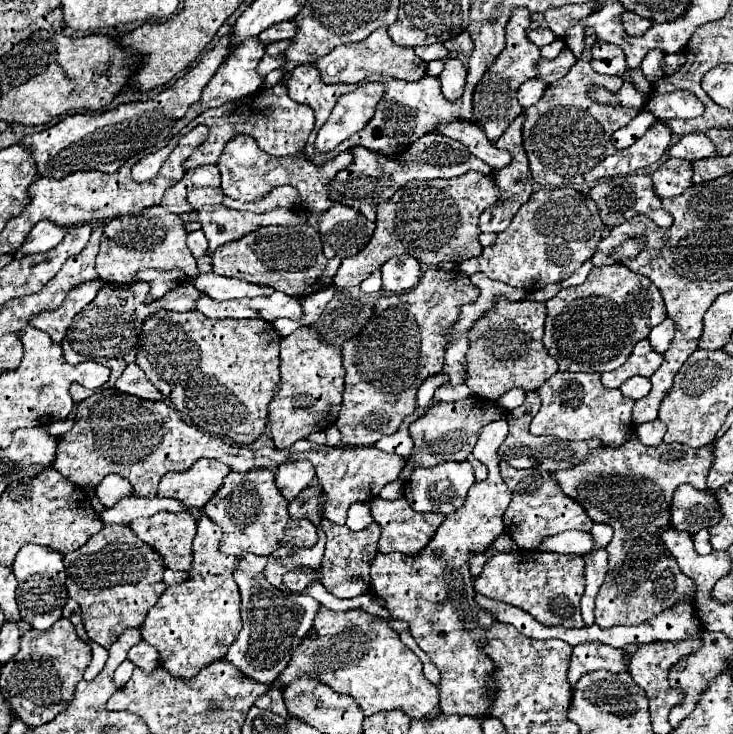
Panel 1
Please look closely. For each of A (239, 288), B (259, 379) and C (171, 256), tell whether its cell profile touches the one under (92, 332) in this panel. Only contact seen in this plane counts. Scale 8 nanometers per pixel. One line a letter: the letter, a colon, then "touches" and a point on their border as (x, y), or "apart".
A: touches (195, 288)
B: touches (153, 315)
C: touches (120, 283)

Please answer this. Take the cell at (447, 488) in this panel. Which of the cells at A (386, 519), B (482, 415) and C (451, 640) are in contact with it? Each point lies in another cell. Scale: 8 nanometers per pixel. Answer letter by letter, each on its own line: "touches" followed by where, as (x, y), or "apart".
A: touches (422, 512)
B: touches (433, 466)
C: touches (464, 500)

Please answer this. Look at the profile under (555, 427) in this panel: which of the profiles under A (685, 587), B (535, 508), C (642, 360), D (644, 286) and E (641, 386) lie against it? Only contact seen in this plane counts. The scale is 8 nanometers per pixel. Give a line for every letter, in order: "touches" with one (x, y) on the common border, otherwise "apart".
A: touches (622, 443)
B: apart
C: touches (606, 386)
D: touches (580, 371)
E: touches (624, 395)

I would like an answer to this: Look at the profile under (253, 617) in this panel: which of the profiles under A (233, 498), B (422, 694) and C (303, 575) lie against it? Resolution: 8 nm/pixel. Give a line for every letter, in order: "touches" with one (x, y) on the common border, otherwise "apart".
A: touches (253, 553)
B: touches (290, 659)
C: touches (292, 591)

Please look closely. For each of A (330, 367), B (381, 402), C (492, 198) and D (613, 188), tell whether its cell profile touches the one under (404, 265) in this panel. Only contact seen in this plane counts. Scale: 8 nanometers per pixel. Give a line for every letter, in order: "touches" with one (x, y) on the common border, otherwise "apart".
A: apart
B: touches (405, 290)
C: touches (402, 254)
D: apart

